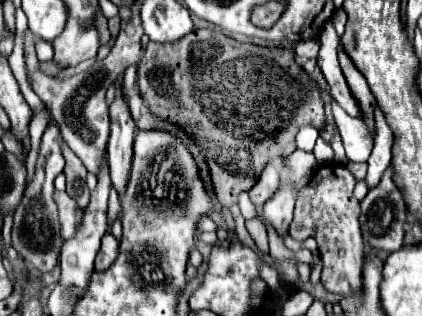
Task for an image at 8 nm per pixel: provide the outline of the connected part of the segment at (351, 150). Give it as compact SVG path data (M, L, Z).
M331 99L331 109L333 109L337 129L343 137L347 159L349 161L367 161L371 155L371 149L373 149L369 127L363 125L361 119L347 115L345 109L339 109L339 105L335 105L335 99Z

